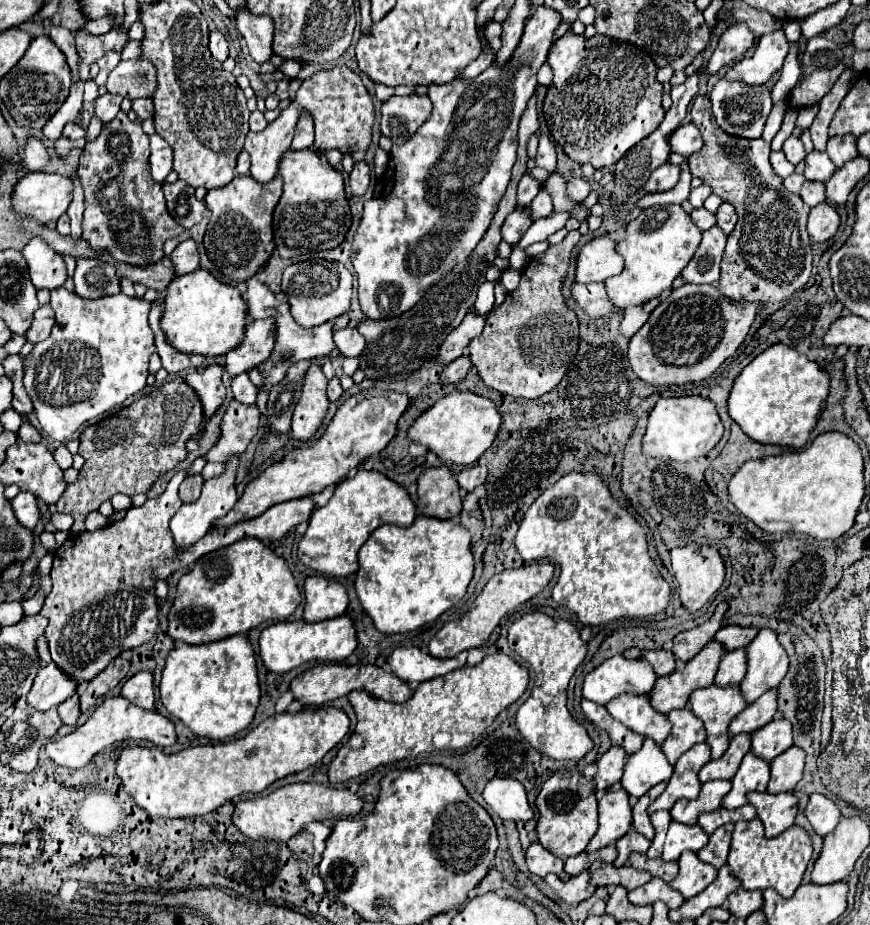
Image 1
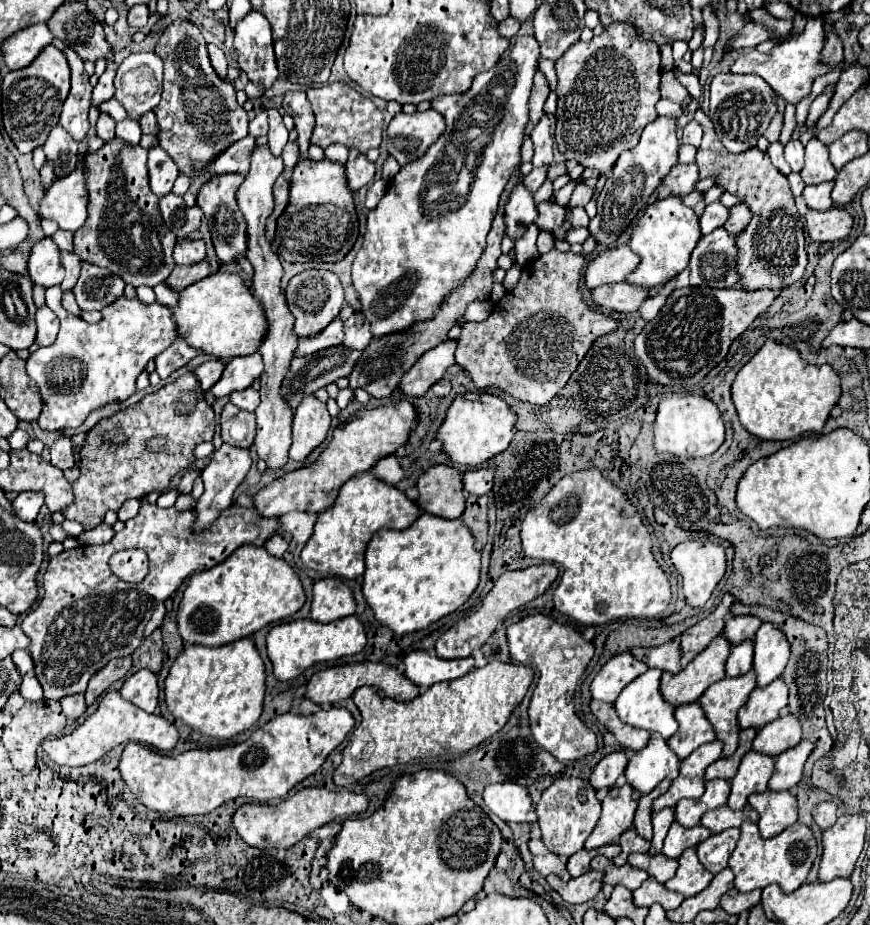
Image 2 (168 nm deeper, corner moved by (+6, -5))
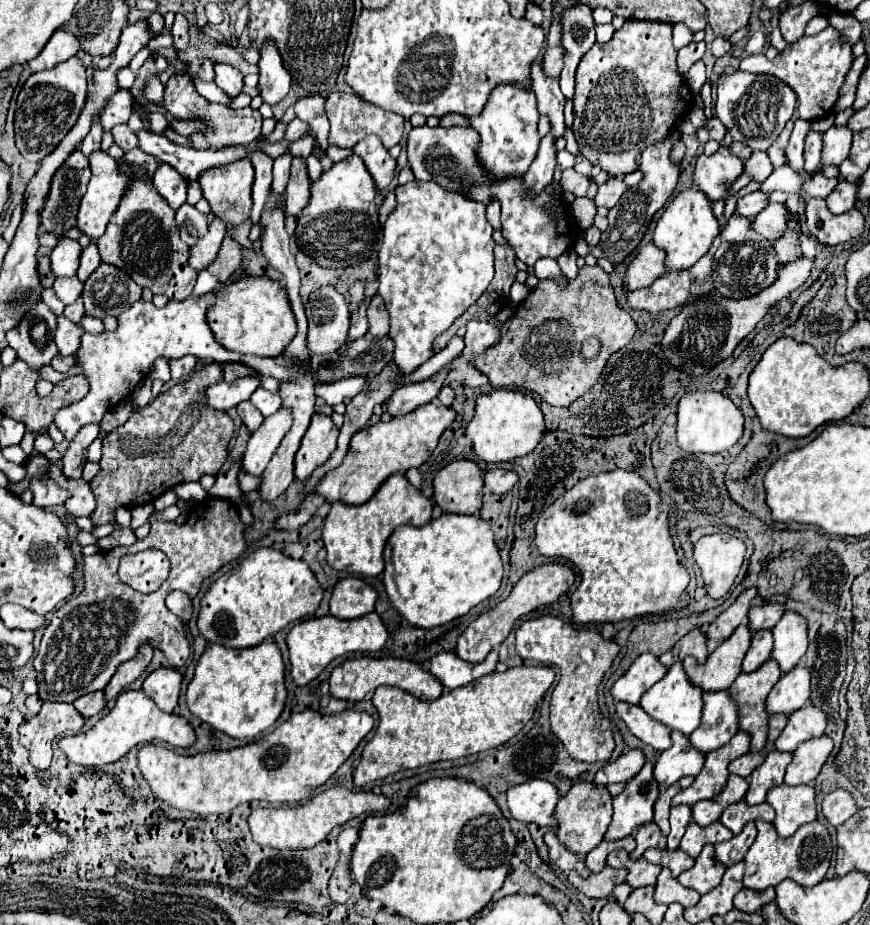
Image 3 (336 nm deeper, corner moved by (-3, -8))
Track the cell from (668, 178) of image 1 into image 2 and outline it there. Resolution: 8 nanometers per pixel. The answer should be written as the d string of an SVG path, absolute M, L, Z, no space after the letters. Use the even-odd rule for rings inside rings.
M696 162L692 164L676 164L670 174L664 178L664 186L672 188L674 196L686 196L694 192L694 186L698 182L698 166Z

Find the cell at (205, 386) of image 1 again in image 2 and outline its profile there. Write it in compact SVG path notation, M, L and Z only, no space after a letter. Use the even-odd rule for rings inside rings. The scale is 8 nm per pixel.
M208 360L196 368L196 376L198 376L204 392L210 390L210 386L214 386L218 382L224 366L226 366L224 360Z

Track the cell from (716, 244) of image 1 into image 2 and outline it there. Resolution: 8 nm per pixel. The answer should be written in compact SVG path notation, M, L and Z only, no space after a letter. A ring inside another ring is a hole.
M724 226L704 236L690 258L690 284L732 288L738 284L738 246Z

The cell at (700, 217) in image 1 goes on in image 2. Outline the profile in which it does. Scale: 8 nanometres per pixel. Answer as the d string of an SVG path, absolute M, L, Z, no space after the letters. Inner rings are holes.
M720 200L712 202L706 206L704 214L700 216L700 226L702 226L702 234L710 234L714 228L722 226L726 222L726 218L730 216L730 208L724 206Z

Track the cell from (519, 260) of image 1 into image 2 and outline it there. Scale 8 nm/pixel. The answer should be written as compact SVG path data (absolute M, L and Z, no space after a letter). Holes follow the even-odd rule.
M532 224L530 228L526 228L526 232L522 234L520 240L516 240L516 264L524 266L526 262L534 260L538 256L538 250L536 250L536 236L540 234L540 228L536 224Z

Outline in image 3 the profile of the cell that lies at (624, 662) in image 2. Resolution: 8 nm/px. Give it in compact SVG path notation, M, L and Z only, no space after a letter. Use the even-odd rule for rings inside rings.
M641 653L631 667L627 669L625 675L621 675L613 689L611 695L615 701L625 701L625 703L639 703L641 695L655 685L663 675L667 673L667 667L659 665L657 657L651 657L651 653Z

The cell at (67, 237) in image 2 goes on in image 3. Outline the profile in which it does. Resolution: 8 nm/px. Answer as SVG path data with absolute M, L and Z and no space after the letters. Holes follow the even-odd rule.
M91 243L89 247L85 247L85 249L81 251L77 279L79 279L81 283L85 283L85 281L87 281L87 277L89 277L89 275L99 267L99 263L101 263L101 259L99 259L99 253L97 253L97 245L95 245L95 243Z

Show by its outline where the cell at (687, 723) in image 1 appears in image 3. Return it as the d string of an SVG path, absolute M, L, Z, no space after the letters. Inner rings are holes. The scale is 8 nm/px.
M727 691L703 693L703 715L699 727L689 735L691 745L709 753L723 747L737 733L737 709L727 697Z

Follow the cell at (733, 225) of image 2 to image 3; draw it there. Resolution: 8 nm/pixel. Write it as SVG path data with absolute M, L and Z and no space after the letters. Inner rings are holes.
M773 203L767 205L763 211L759 211L751 223L751 229L755 233L759 233L763 239L775 239L779 237L779 233L785 229L785 221L787 217L791 217L793 213L785 207L785 203Z

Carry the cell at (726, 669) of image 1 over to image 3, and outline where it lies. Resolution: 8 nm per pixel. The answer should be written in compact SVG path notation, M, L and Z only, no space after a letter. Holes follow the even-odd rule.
M755 631L751 639L751 647L743 659L743 673L757 671L769 659L771 645L773 645L771 631Z

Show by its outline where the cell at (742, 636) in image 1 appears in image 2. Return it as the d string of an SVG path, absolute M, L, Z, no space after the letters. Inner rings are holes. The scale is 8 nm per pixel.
M730 616L724 628L724 636L730 640L730 644L740 644L744 640L752 640L760 624L762 620L754 616Z

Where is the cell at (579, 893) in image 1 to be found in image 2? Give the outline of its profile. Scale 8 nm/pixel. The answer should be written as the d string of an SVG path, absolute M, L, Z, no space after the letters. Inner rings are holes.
M588 870L586 874L582 874L578 878L570 878L568 882L560 880L556 874L550 874L546 880L566 902L582 904L582 902L596 898L596 894L602 888L602 878L604 878L602 872Z

